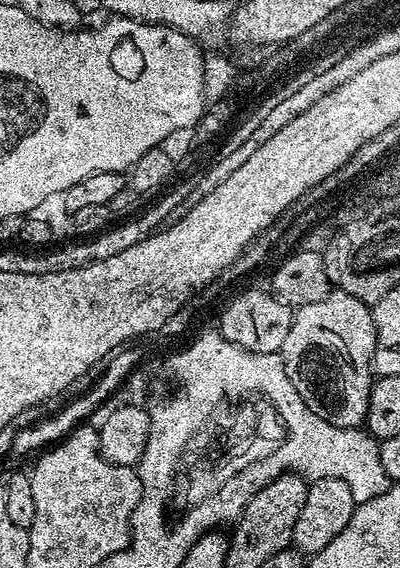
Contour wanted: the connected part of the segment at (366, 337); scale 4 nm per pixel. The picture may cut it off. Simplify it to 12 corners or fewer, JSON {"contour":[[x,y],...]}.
{"contour":[[339,290],[299,305],[278,353],[330,426],[360,428],[372,309]]}

